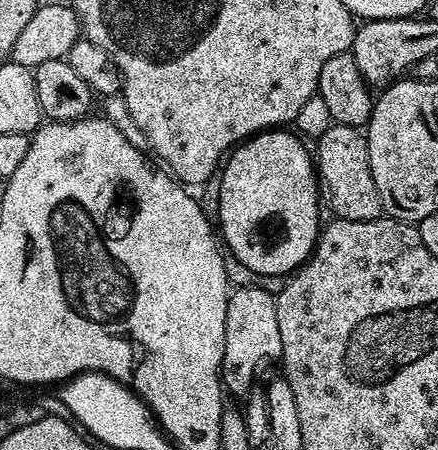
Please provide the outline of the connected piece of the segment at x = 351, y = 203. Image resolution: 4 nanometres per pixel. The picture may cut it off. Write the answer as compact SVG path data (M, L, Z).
M332 124L325 135L317 139L313 160L317 166L319 192L324 206L332 209L340 221L368 221L384 216L381 195L377 195L377 183L373 183L373 171L369 167L367 138L360 130L348 125Z

